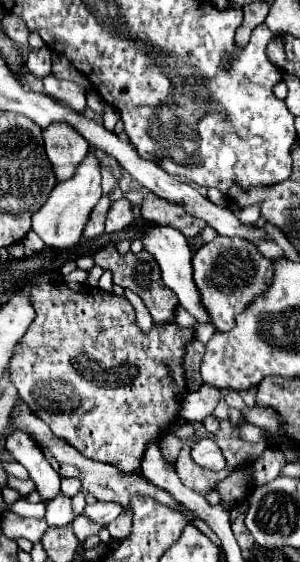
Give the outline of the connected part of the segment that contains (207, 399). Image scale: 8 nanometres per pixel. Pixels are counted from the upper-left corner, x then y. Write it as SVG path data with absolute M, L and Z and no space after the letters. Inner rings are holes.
M201 385L199 391L187 393L183 399L181 415L189 421L201 423L209 413L213 413L217 401L219 401L219 389L213 385Z

